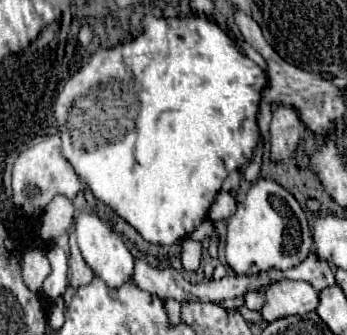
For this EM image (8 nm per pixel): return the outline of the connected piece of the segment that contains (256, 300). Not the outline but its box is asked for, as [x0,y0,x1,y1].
[244,286,268,310]

